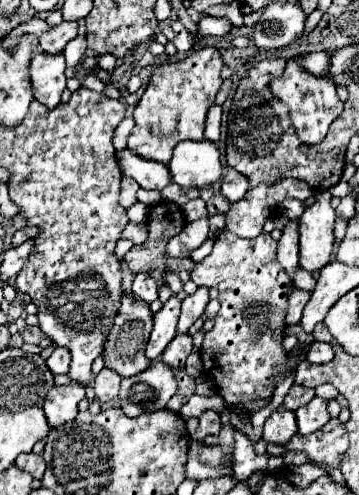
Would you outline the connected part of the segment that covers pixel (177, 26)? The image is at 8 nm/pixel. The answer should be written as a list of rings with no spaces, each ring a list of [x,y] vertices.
[[[179,20],[171,22],[171,28],[175,30],[175,46],[179,52],[189,52],[193,46],[195,46],[195,36],[183,28],[183,24]]]

